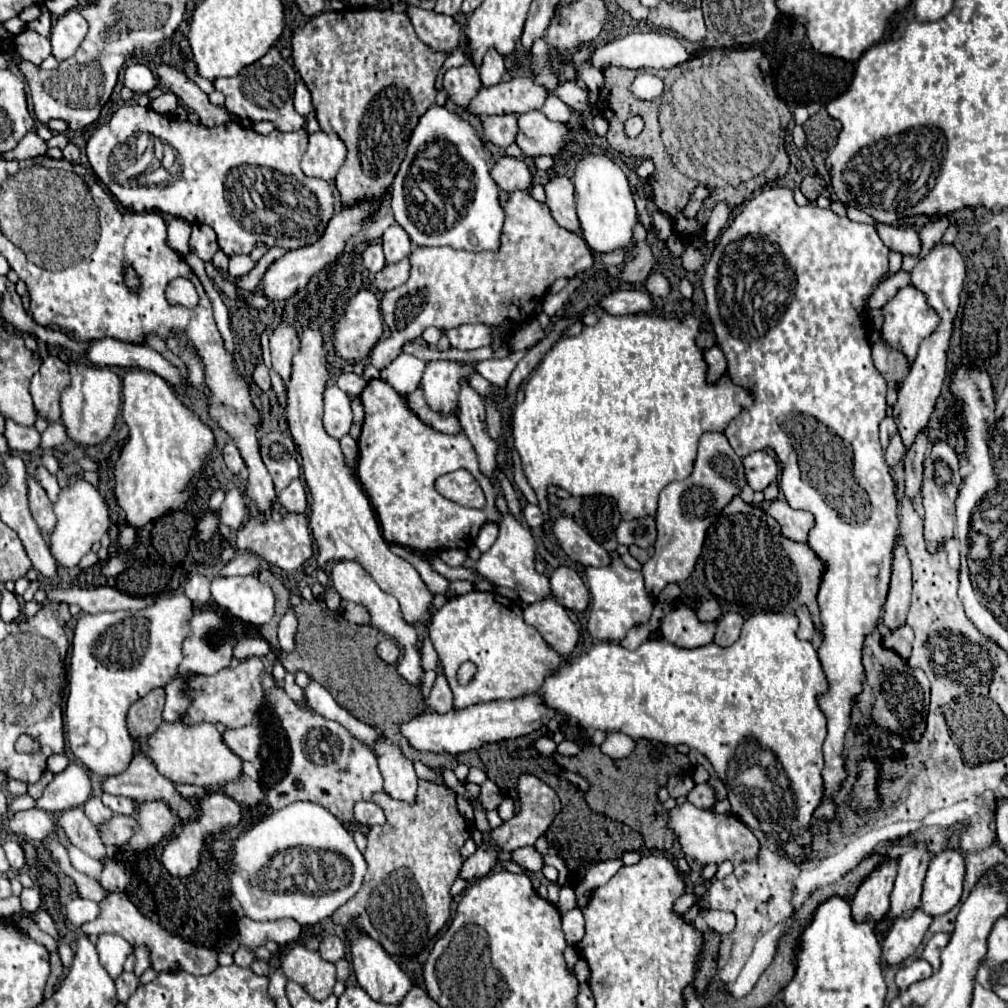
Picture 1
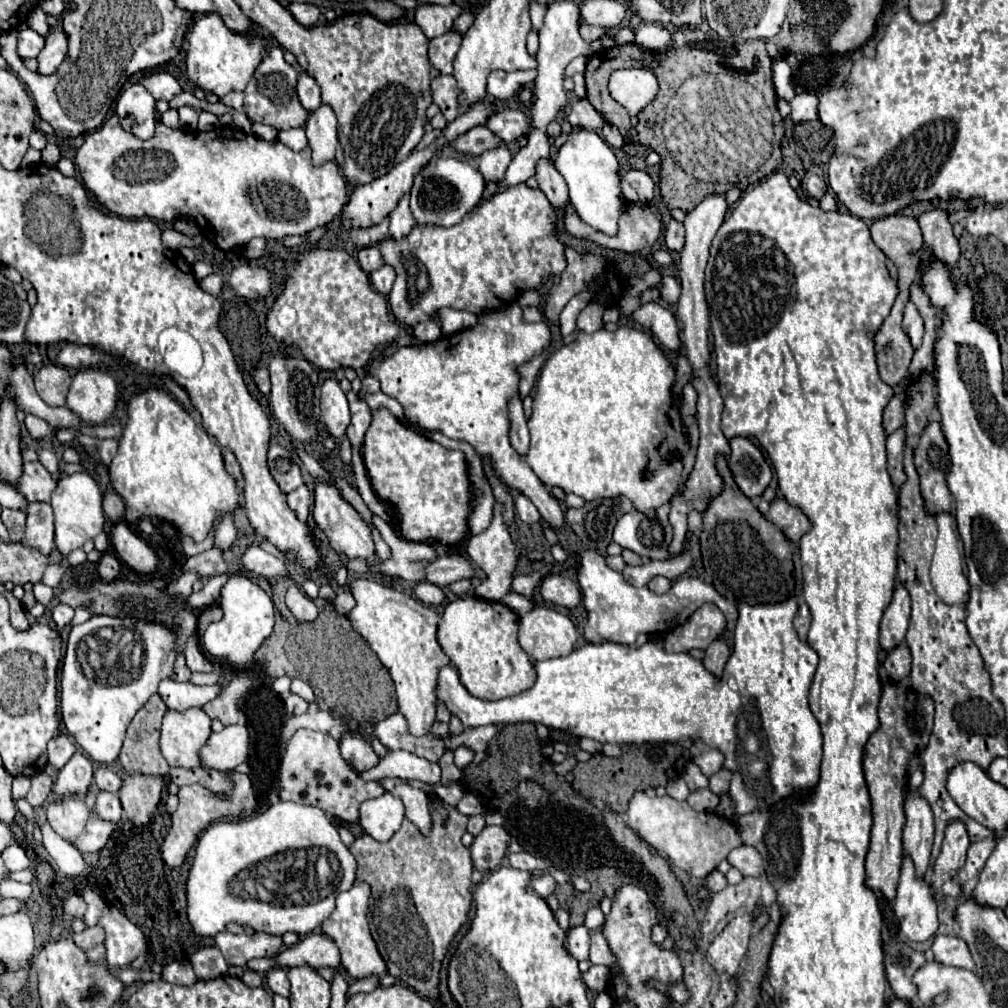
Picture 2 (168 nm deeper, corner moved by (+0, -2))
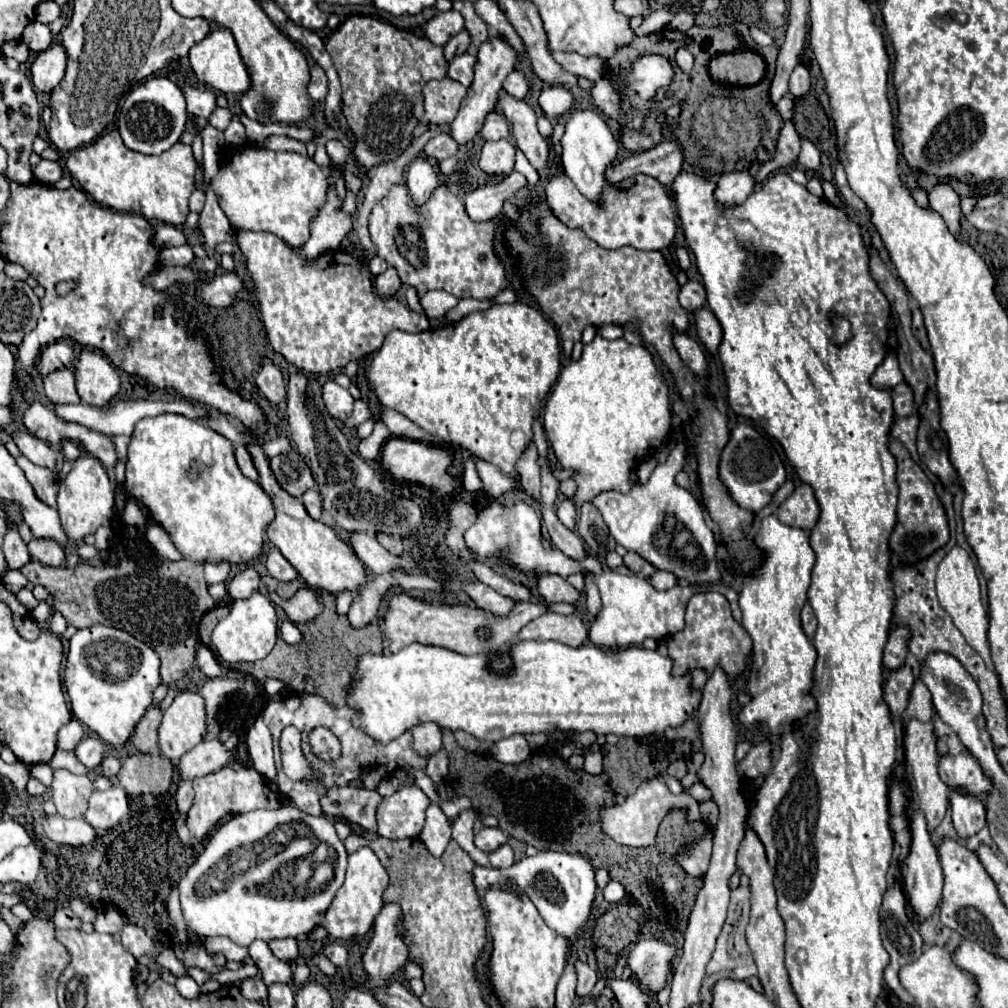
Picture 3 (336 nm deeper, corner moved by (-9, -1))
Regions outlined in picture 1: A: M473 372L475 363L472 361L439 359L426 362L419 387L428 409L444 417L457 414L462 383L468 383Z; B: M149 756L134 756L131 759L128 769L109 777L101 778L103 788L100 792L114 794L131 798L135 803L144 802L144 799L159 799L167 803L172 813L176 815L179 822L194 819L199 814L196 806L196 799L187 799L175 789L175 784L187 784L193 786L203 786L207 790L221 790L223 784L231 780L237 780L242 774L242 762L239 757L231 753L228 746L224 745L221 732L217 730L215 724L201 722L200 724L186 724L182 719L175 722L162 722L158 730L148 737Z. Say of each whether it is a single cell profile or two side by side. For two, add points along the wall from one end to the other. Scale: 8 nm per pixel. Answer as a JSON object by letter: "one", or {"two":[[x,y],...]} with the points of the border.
{"A":"one","B":{"two":[[149,756],[148,759],[154,767],[174,784]]}}

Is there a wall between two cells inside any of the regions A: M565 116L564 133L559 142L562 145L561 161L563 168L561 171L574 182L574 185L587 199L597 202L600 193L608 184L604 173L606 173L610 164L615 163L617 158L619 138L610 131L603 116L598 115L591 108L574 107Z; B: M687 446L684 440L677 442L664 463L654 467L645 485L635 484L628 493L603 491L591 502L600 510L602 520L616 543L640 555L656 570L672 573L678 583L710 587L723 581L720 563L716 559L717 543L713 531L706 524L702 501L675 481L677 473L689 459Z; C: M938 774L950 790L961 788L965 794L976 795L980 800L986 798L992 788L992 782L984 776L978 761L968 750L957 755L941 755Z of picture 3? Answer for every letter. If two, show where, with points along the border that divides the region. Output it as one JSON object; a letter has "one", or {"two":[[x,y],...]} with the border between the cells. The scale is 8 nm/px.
{"A":"one","B":"one","C":"one"}

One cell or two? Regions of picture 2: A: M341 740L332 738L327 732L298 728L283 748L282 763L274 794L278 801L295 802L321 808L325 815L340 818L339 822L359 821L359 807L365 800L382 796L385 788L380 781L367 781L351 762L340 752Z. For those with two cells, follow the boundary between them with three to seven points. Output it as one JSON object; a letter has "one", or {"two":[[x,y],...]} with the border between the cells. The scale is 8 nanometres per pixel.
{"A":"one"}

